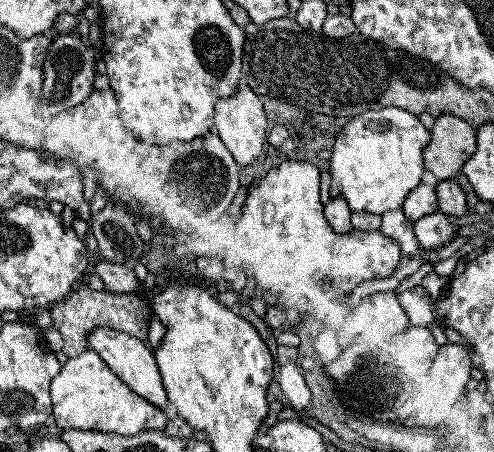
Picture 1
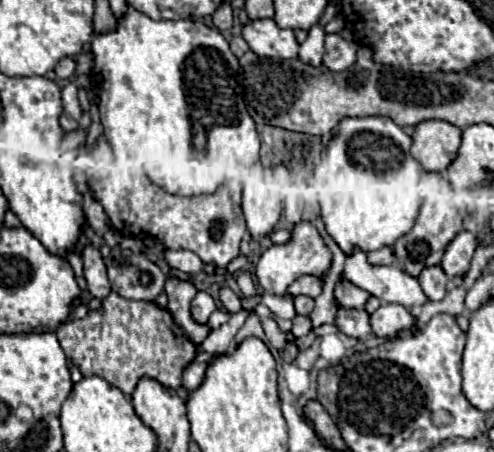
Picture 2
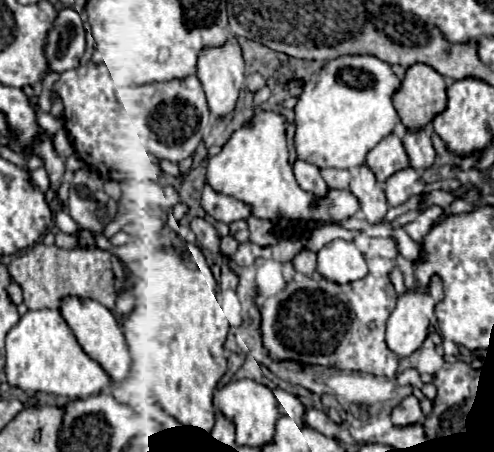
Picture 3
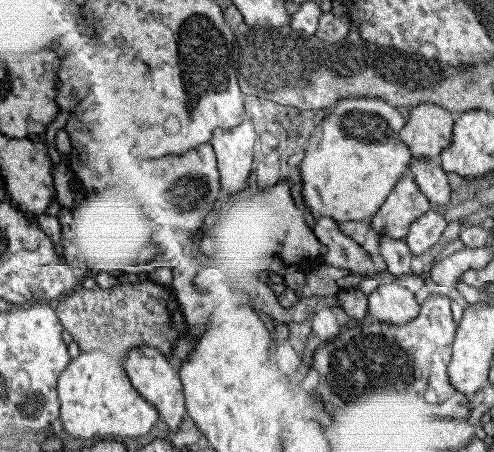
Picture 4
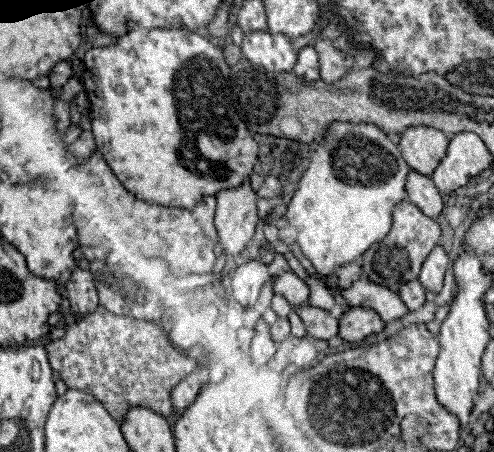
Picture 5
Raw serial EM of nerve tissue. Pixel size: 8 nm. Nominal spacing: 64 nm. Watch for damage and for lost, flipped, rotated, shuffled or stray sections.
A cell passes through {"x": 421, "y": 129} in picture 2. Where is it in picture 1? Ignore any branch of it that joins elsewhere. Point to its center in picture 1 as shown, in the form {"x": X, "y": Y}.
{"x": 454, "y": 143}

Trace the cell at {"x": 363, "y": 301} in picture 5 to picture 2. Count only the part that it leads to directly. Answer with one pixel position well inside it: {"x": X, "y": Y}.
{"x": 389, "y": 284}

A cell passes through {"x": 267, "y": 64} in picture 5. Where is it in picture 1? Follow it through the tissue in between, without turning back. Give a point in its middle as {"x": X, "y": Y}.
{"x": 265, "y": 1}

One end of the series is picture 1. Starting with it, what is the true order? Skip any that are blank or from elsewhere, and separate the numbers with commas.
1, 3, 4, 2, 5

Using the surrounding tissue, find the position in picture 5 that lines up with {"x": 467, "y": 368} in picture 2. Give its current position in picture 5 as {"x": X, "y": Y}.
{"x": 441, "y": 377}

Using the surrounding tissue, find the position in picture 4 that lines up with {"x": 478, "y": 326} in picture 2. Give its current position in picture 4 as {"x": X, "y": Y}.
{"x": 471, "y": 306}

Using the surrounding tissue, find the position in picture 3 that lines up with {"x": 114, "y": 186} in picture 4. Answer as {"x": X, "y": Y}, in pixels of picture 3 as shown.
{"x": 104, "y": 146}

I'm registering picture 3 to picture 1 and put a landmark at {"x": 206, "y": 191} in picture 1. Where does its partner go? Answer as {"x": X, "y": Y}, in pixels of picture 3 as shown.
{"x": 180, "y": 126}

